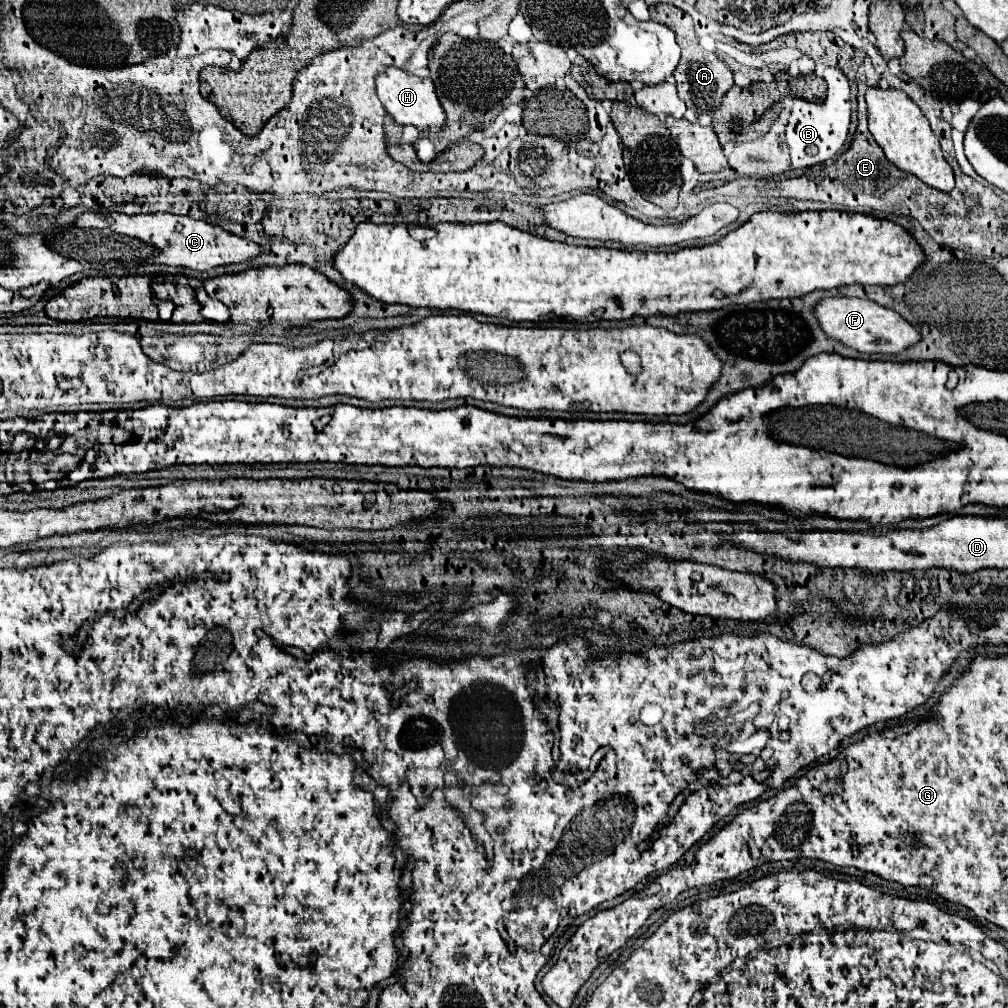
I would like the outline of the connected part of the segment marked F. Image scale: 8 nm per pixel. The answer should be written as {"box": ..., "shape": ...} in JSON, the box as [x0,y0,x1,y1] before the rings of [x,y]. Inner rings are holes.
{"box":[816,296,922,354],"shape":[[[846,296],[824,298],[816,306],[816,318],[820,320],[820,326],[824,328],[824,332],[828,332],[828,336],[840,340],[842,344],[858,352],[900,354],[902,350],[922,340],[920,332],[910,322],[906,322],[898,312],[884,308],[874,300],[860,300],[860,298],[846,298]]]}

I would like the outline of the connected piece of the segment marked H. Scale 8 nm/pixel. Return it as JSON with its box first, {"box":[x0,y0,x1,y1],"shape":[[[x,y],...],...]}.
{"box":[376,68,446,130],"shape":[[[388,68],[376,76],[376,92],[386,112],[402,126],[410,124],[410,126],[416,126],[418,130],[438,130],[446,122],[444,108],[438,102],[432,80],[428,78],[418,78],[400,68]]]}

